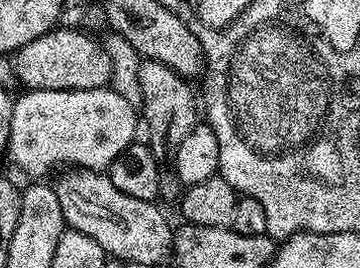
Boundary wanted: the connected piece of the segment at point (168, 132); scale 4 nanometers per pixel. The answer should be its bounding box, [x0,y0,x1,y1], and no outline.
[135,60,199,164]

